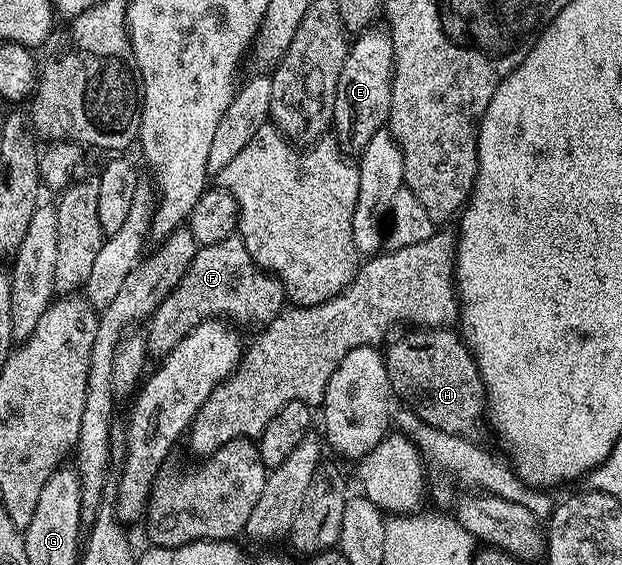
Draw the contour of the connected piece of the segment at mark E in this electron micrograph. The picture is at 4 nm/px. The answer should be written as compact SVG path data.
M367 28L354 35L347 48L341 76L337 76L331 126L333 137L344 152L363 151L365 144L384 127L391 110L391 74L395 70L391 36L386 29L373 29Z

